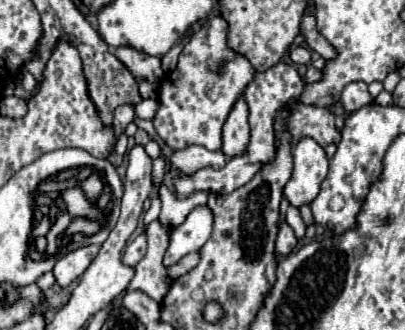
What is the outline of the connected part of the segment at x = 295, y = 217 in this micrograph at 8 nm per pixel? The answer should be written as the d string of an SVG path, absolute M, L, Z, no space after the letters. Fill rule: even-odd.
M288 207L286 223L288 223L288 225L294 229L294 235L296 235L298 239L302 239L302 237L304 237L306 225L304 225L304 221L302 221L302 217L300 217L300 211L298 211L296 207Z

